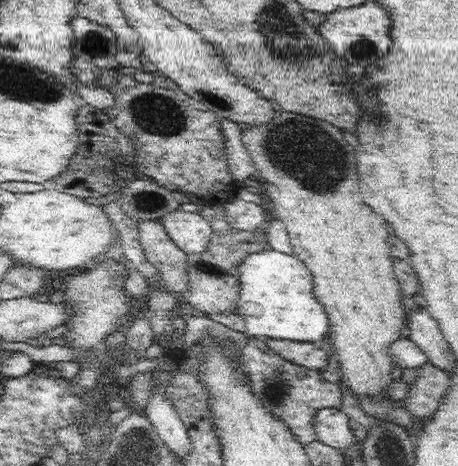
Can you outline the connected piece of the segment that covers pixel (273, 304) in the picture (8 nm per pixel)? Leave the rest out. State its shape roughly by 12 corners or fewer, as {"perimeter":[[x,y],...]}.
{"perimeter":[[295,254],[249,255],[236,316],[253,338],[326,344],[328,318]]}

